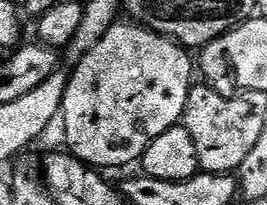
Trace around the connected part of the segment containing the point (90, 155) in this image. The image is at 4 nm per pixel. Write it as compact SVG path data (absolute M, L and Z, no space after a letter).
M138 24L126 25L111 26L101 44L97 44L97 48L77 63L67 79L61 111L63 134L67 137L66 149L92 168L138 163L149 144L153 144L161 132L169 132L169 128L182 123L187 97L193 85L191 58L187 55L190 53L184 47Z

